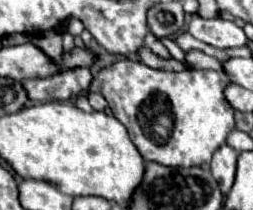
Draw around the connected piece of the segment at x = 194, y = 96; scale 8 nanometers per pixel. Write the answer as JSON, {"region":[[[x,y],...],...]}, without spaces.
{"region":[[[121,59],[109,67],[103,67],[99,75],[93,79],[89,91],[101,93],[107,99],[113,115],[127,127],[131,141],[137,145],[145,161],[155,161],[167,167],[209,169],[213,151],[225,145],[227,135],[235,129],[233,107],[229,107],[225,93],[223,93],[227,85],[229,85],[229,77],[225,71],[183,69],[175,73],[175,71],[151,69],[141,61]]]}

